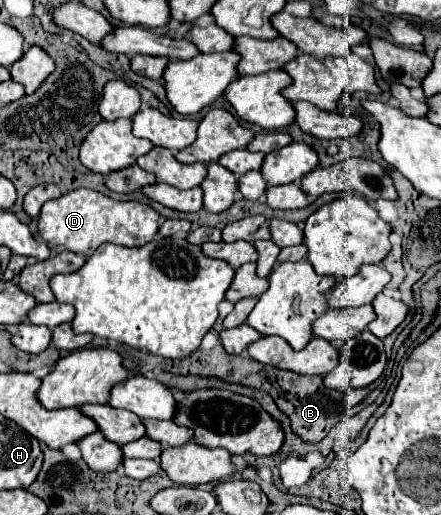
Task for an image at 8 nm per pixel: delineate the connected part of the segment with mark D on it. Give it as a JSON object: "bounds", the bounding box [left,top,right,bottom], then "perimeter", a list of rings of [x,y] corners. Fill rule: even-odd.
{"bounds":[38,189,160,257],"perimeter":[[[76,189],[60,199],[48,201],[40,211],[38,231],[40,237],[54,245],[56,249],[66,249],[72,253],[80,253],[84,257],[92,255],[102,243],[116,243],[124,247],[142,247],[150,243],[158,231],[160,215],[138,201],[116,203],[110,197],[92,191],[92,189]]]}

